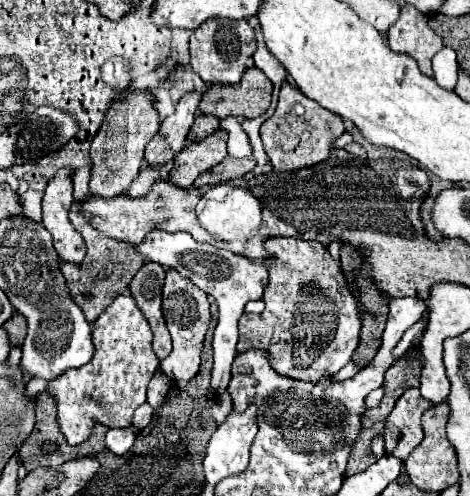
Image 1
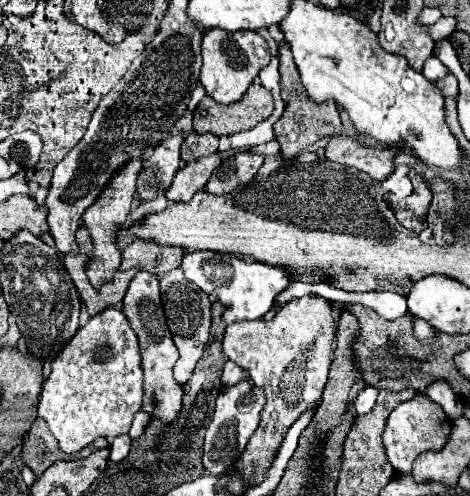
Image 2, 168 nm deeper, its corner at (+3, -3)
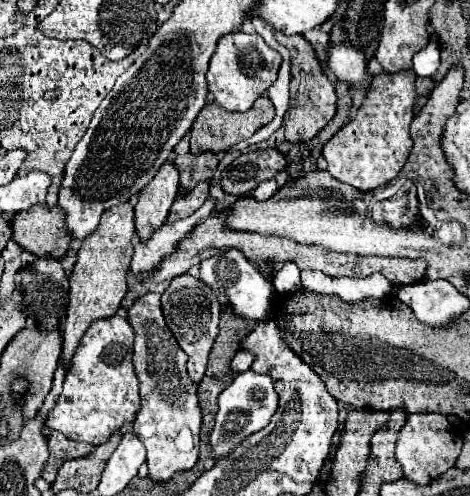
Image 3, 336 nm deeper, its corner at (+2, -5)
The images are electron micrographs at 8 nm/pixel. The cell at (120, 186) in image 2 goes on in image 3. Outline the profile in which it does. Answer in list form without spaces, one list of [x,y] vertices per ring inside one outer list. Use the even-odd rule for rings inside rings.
[[[130,201],[102,213],[100,225],[92,231],[78,251],[76,265],[70,275],[70,303],[68,317],[64,321],[64,353],[62,361],[68,367],[68,357],[76,351],[80,337],[86,329],[104,317],[110,317],[120,309],[122,299],[128,293],[128,267],[132,259],[132,237],[134,237],[134,207]]]

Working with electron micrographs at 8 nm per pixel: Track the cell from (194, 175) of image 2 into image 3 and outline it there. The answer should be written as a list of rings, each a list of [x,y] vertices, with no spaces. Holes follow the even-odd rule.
[[[200,181],[200,185],[196,185],[194,189],[190,189],[186,193],[180,193],[170,207],[168,221],[176,221],[176,219],[192,215],[208,199],[208,191],[210,191],[210,183]]]

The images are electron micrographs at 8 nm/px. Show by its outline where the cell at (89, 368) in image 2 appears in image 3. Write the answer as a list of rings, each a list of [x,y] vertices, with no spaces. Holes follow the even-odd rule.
[[[112,315],[90,325],[70,359],[62,393],[46,417],[46,425],[50,429],[60,431],[72,441],[102,445],[114,431],[136,421],[140,397],[138,379],[132,369],[132,341],[134,331],[120,315]]]

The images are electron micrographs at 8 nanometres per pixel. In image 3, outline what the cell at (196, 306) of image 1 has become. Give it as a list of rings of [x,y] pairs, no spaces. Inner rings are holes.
[[[184,273],[180,277],[174,277],[168,285],[168,289],[162,293],[162,313],[166,317],[166,325],[174,333],[178,345],[188,355],[188,375],[192,381],[200,381],[206,363],[208,353],[212,349],[212,343],[218,335],[218,319],[220,319],[220,303],[218,297],[208,285],[204,285],[200,279]]]

